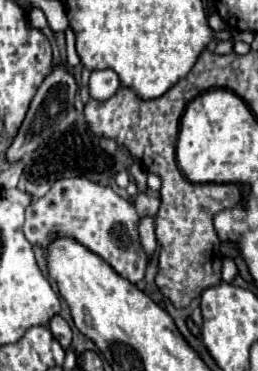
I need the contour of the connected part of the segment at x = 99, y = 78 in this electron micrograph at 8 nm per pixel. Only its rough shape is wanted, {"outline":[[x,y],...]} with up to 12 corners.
{"outline":[[93,70],[89,96],[103,102],[119,90],[113,70]]}

